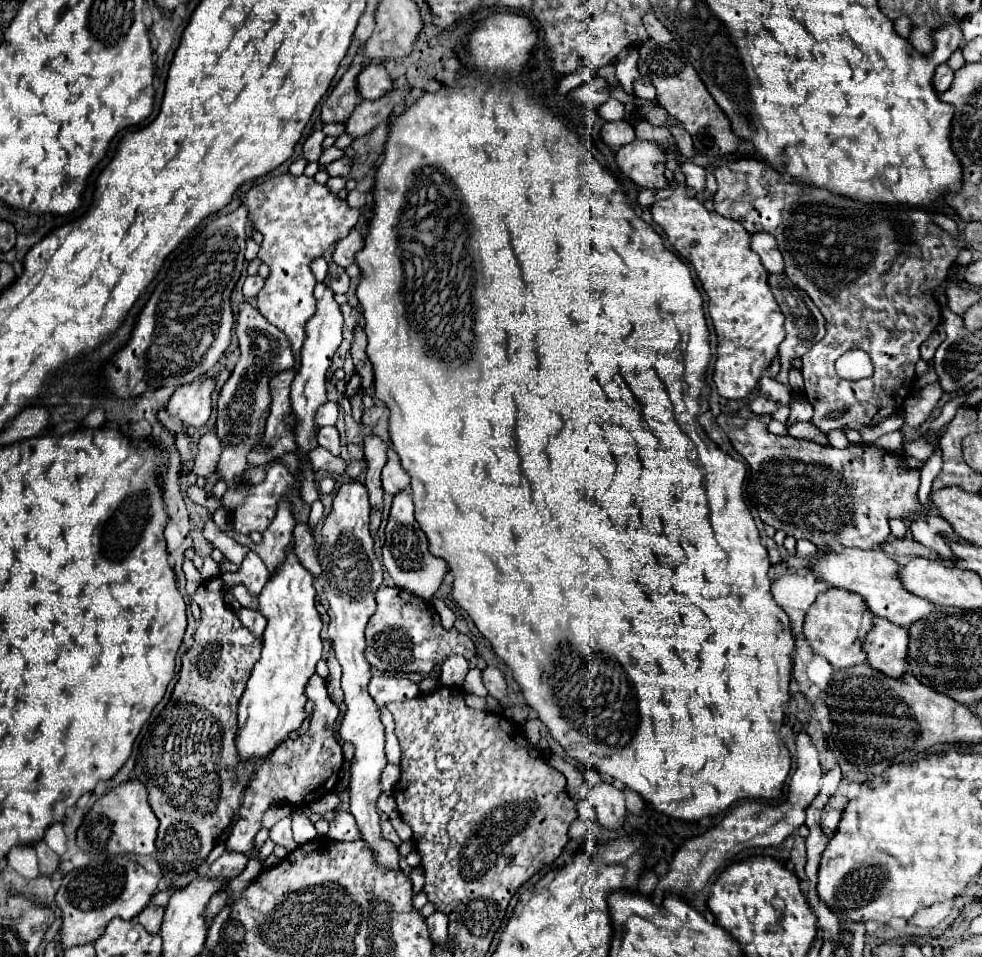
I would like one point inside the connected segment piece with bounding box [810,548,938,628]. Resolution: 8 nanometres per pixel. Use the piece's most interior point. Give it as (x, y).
(874, 576)

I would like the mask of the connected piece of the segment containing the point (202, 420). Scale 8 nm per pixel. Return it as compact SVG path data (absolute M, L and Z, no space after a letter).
M200 376L190 384L182 384L174 390L166 410L176 414L188 426L204 426L212 412L212 392L216 388L214 378Z

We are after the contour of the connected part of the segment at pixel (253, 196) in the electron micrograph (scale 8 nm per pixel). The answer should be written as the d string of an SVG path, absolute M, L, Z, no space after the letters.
M290 174L254 186L242 196L242 204L248 206L248 218L264 236L258 258L270 266L270 276L258 294L258 310L288 336L292 350L298 354L306 340L306 322L316 312L316 278L310 272L310 262L322 256L340 236L346 236L362 210L348 208L346 200L316 184L314 178Z

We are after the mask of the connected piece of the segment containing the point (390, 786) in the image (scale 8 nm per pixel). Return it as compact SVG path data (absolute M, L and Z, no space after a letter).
M388 764L384 770L382 770L382 774L380 774L380 788L382 788L382 792L392 792L394 790L394 784L398 782L398 778L400 778L400 770L398 770L398 766L392 766L392 764Z

